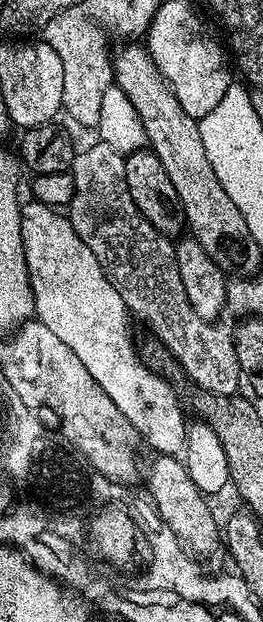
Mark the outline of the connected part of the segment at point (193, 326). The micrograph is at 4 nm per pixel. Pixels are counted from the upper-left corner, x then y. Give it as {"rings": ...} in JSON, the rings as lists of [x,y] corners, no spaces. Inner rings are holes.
{"rings":[[[98,140],[88,149],[77,151],[71,166],[74,198],[67,205],[66,217],[78,237],[94,252],[114,290],[121,295],[129,313],[141,316],[156,334],[173,361],[197,384],[200,392],[225,395],[224,372],[239,373],[236,341],[223,340],[224,332],[215,323],[198,318],[190,306],[182,278],[178,274],[176,249],[142,215],[126,186],[125,153]]]}

